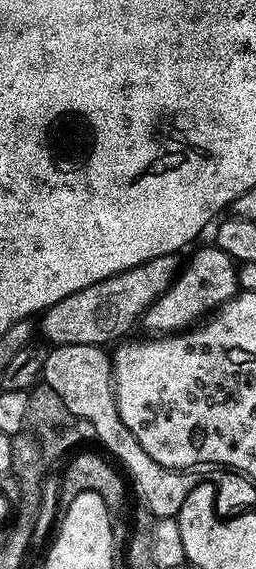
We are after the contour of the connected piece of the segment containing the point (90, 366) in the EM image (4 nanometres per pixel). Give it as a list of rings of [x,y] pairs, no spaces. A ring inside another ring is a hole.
[[[56,345],[47,353],[47,358],[43,364],[42,380],[45,382],[46,388],[53,390],[61,399],[61,403],[65,403],[65,407],[69,407],[69,411],[75,418],[89,419],[93,423],[96,432],[95,441],[98,444],[103,444],[112,454],[107,453],[119,465],[120,463],[123,464],[121,469],[130,488],[132,490],[135,488],[140,503],[152,513],[152,518],[178,518],[181,507],[185,503],[193,484],[192,474],[182,469],[161,467],[161,463],[157,463],[157,459],[145,455],[145,447],[141,447],[141,443],[137,443],[133,431],[129,431],[129,427],[125,427],[125,423],[121,423],[121,415],[117,411],[117,403],[115,402],[115,386],[111,383],[111,357],[108,350],[98,345]]]

